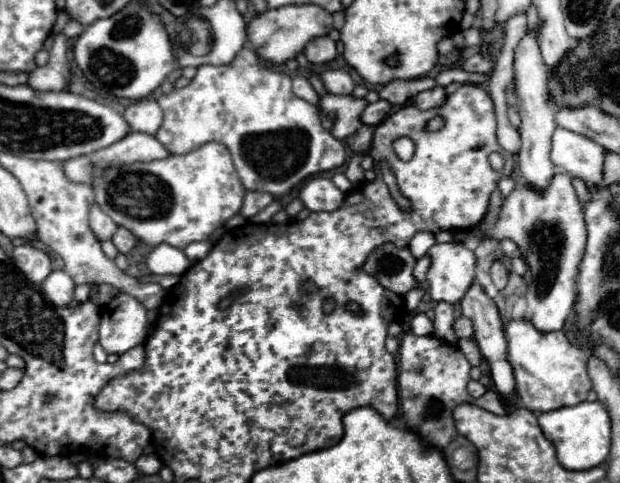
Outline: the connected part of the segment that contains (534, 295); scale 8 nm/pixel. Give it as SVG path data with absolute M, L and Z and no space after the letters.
M555 173L545 193L537 193L527 185L515 189L509 197L505 197L499 219L487 235L497 241L509 237L517 243L521 253L525 253L525 261L529 263L533 275L525 293L525 319L531 321L533 327L541 333L561 331L577 297L577 267L581 263L587 241L583 209L575 197L575 191L571 189L571 175Z

